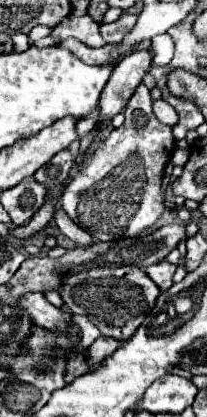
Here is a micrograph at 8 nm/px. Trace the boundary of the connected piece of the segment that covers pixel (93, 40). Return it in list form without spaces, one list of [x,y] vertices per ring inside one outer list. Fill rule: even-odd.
[[[67,16],[65,20],[61,20],[49,34],[49,38],[57,38],[57,40],[65,40],[65,38],[77,38],[81,42],[85,42],[87,46],[103,46],[103,38],[99,34],[99,24],[89,16]]]

